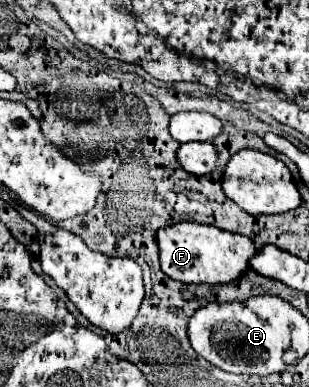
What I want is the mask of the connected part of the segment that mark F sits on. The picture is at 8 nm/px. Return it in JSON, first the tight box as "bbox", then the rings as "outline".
{"bbox":[157,221,259,285],"outline":[[[191,221],[159,229],[157,243],[161,269],[167,277],[181,283],[207,283],[207,285],[227,285],[239,281],[243,273],[247,273],[253,253],[259,249],[245,235],[229,233],[213,225],[201,225]]]}

